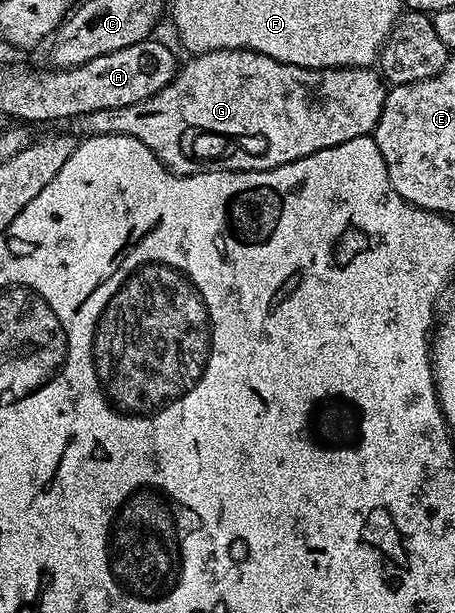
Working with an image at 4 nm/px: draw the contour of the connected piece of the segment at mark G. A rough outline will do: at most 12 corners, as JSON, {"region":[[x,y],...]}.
{"region":[[187,58],[69,120],[174,175],[263,171],[370,135],[374,67]]}

